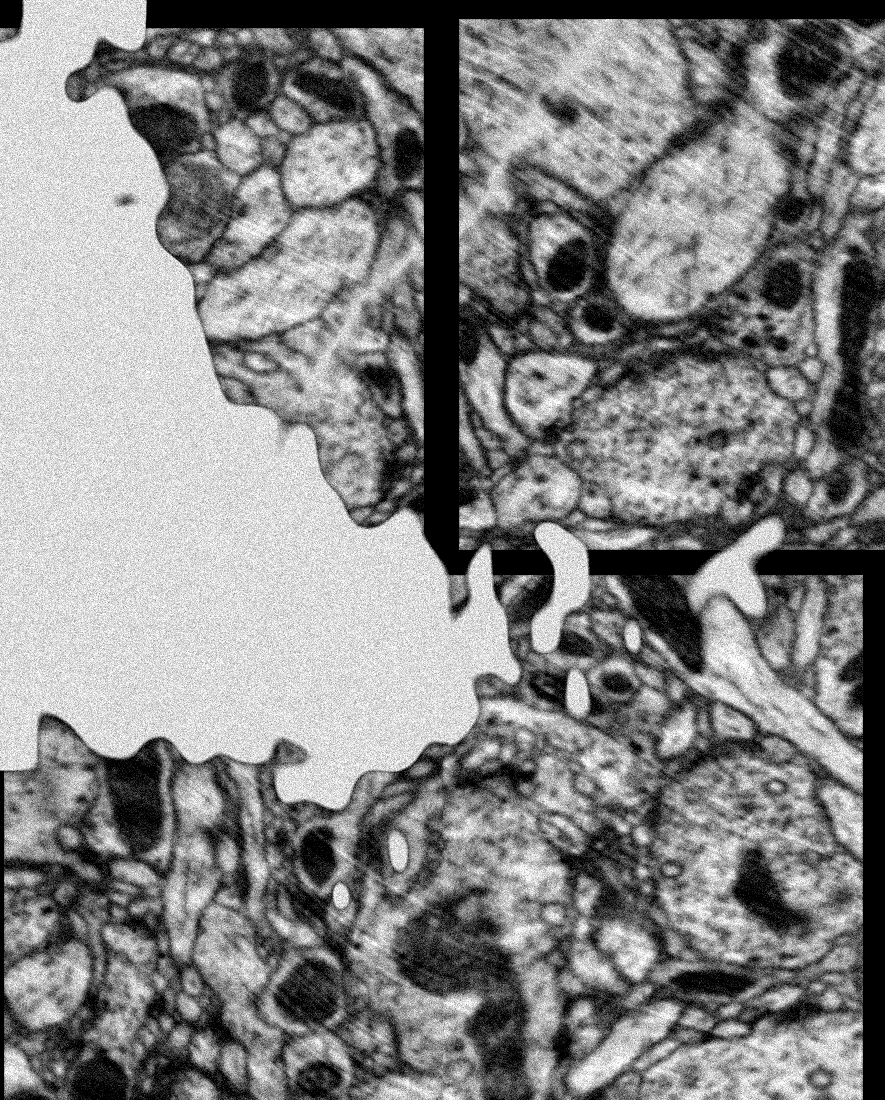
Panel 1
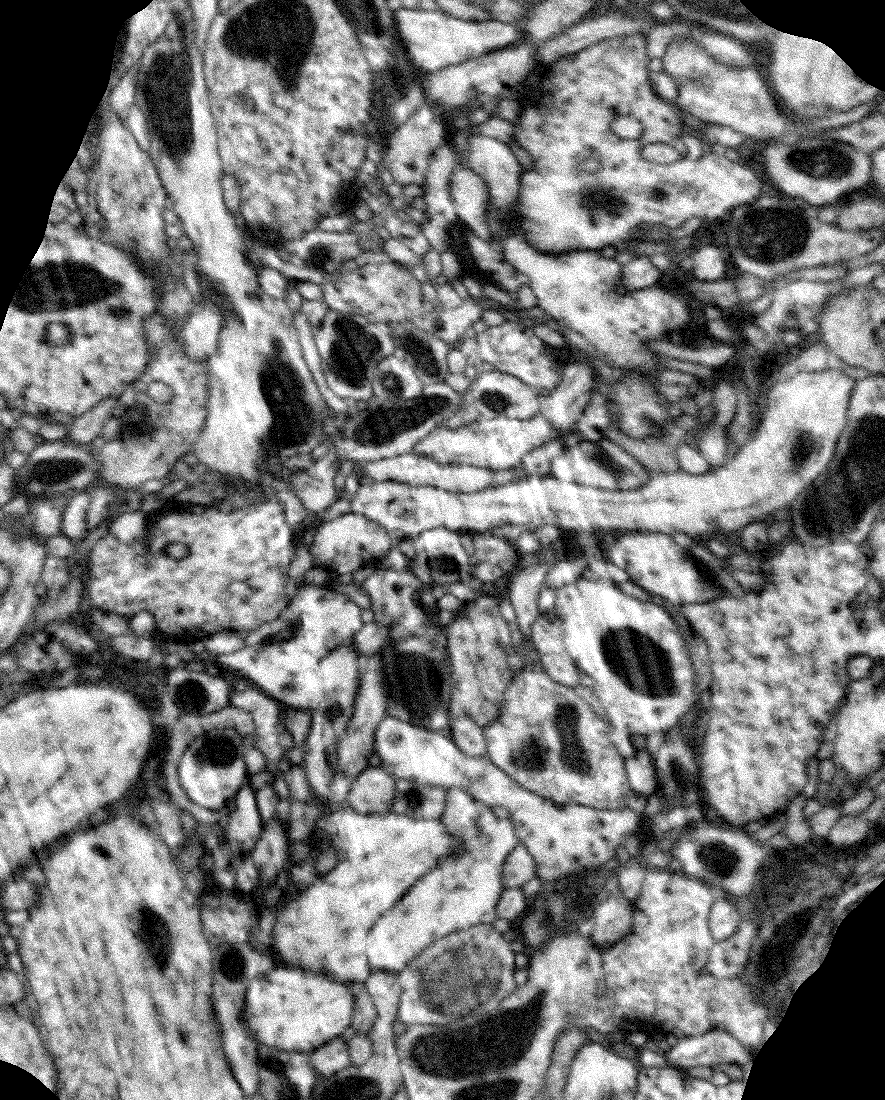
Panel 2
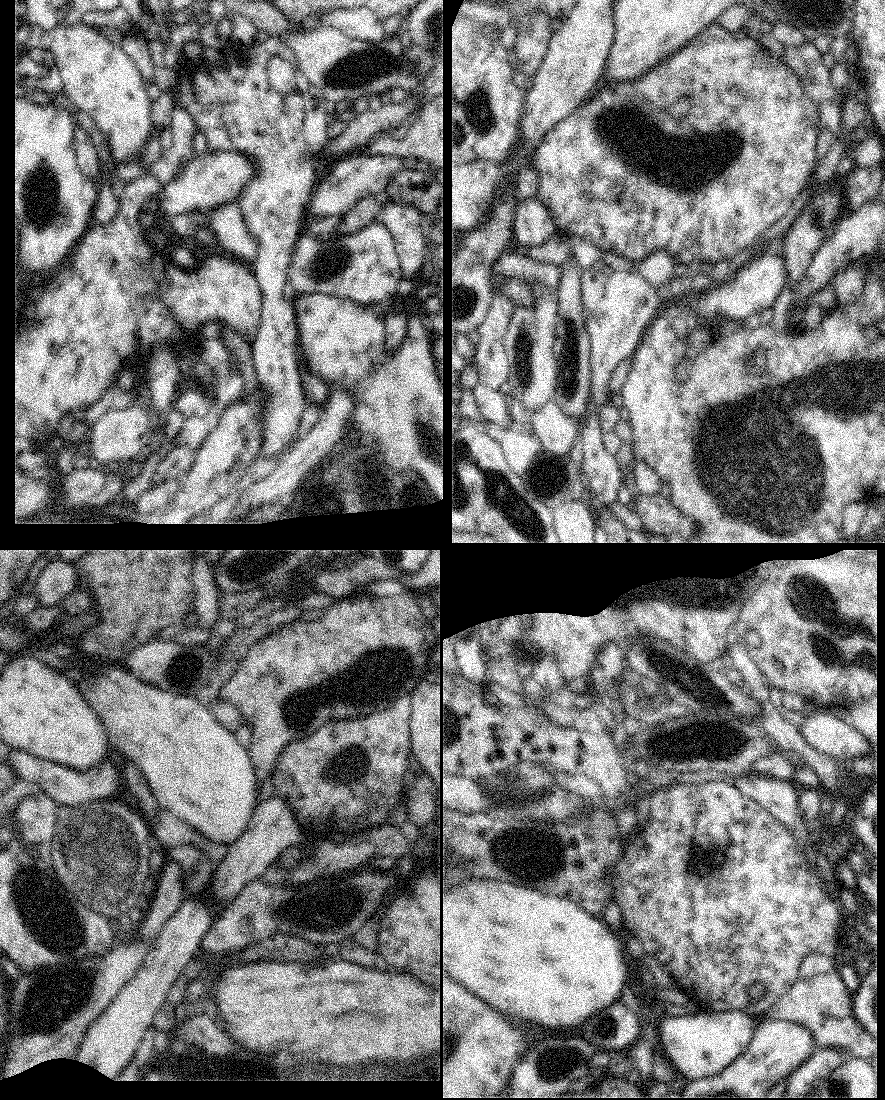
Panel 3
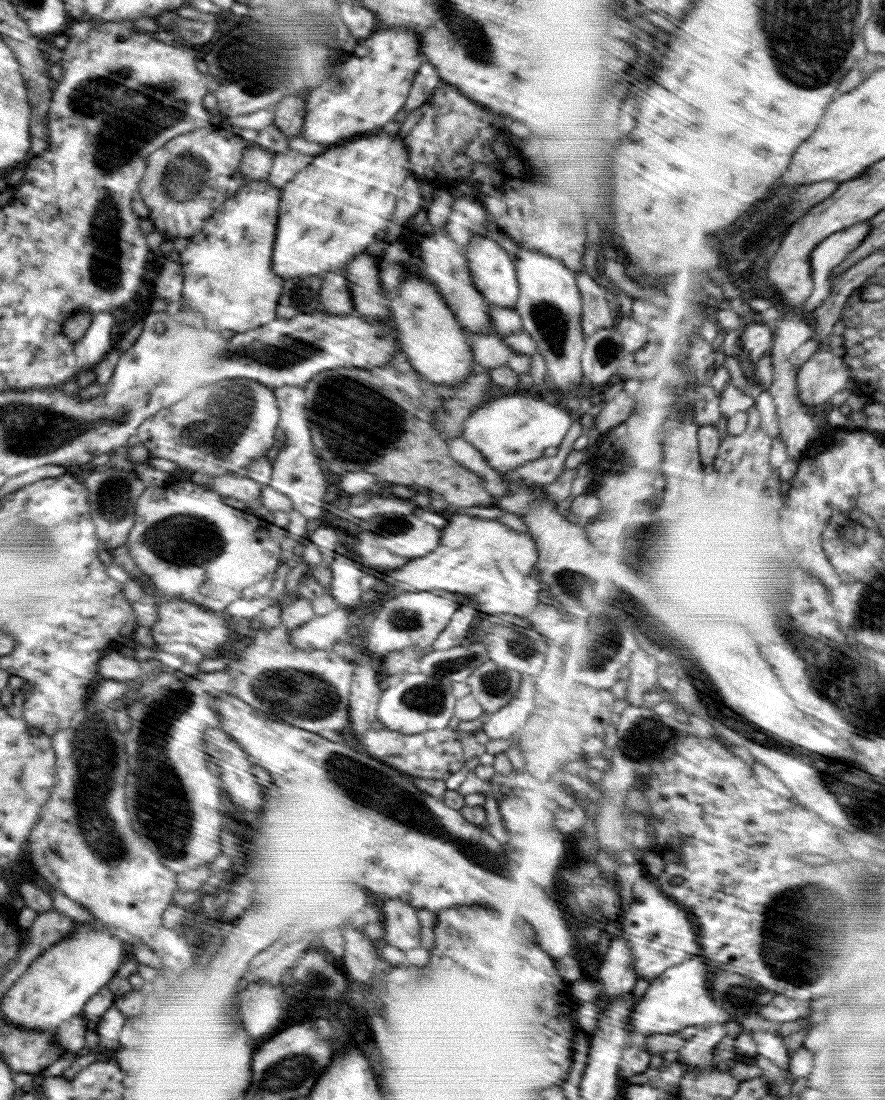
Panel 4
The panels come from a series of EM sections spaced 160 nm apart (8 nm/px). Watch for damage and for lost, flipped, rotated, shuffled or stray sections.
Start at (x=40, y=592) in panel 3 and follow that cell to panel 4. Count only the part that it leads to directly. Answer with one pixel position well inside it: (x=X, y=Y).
(x=494, y=272)

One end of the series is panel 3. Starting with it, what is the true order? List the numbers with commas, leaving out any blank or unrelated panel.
3, 1, 2, 4

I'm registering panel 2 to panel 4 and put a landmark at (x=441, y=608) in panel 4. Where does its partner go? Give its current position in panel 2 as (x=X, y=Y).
(x=451, y=470)

